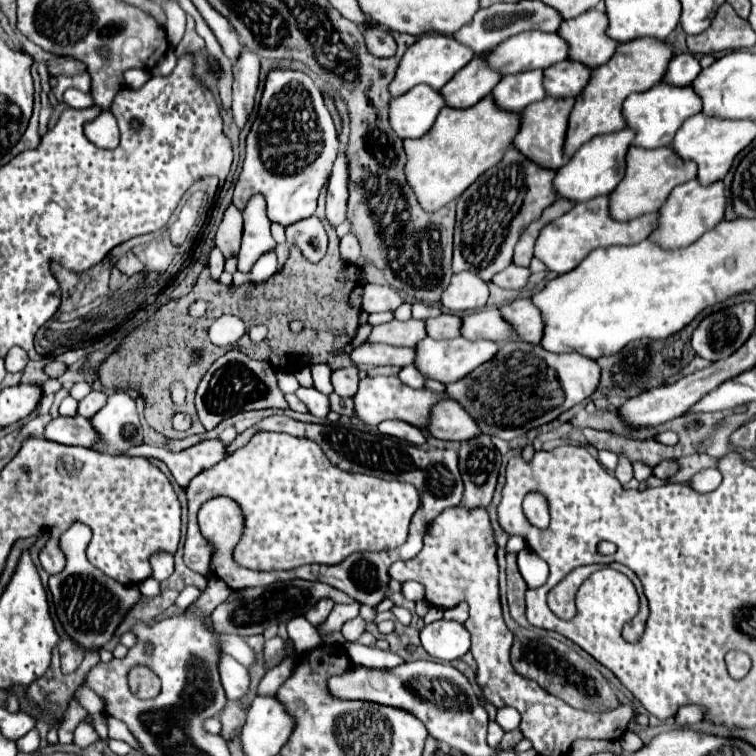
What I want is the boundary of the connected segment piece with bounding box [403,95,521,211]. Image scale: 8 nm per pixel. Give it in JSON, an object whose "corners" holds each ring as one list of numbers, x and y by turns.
{"corners":[[487,95,469,109,443,107,433,129,419,139,405,139,407,183,427,211,441,209,457,199,479,175,497,165,519,133,521,115,501,109,493,95]]}

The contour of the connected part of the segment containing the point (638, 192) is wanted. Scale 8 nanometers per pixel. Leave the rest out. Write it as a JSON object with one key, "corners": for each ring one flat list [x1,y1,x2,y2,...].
{"corners":[[635,145,627,151,627,171,619,189,611,193,611,217,617,221,629,221,643,213,659,211,659,205,667,201,671,189,697,177,695,161,685,161,671,147,667,149,639,149]]}

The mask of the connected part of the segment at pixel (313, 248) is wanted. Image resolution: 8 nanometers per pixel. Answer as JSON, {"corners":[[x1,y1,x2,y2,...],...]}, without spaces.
{"corners":[[315,215,307,217,303,221,297,221,295,225,287,225,285,237,287,237,285,243,277,245,277,249,275,249,277,257,279,257,279,269,287,261,289,249,293,245,297,245,311,263,321,261,327,251,327,233]]}

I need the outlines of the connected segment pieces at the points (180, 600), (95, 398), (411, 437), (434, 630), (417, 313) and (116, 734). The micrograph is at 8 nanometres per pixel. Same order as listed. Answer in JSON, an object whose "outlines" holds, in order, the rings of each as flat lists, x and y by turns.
{"outlines":[[[191,585,191,593,183,591,183,593,177,597,177,603,175,603,175,605,177,605,179,609,185,609,185,607,187,607,189,603,193,603,193,601,195,601,199,595,201,595,201,591,199,591,197,587,193,587,193,585]],[[91,391,85,399,79,401,79,415,91,419,99,409,105,407,105,401,107,401,107,395,103,391]],[[383,421,383,423,379,423,379,431,383,435,405,439,405,441,409,441,413,445,423,445,427,441,425,435,423,435,423,431,419,431,413,425,403,423,403,421]],[[435,621,421,629,423,649,441,661,461,659,471,649,471,633,459,621]],[[415,303,413,305,413,317,415,319,429,319,441,315,441,309,437,305,427,305,427,303]],[[109,717,109,739,119,739,119,741,125,741,127,745,131,745,133,749,141,749,139,741,135,741,135,737,127,729,127,725,115,717]]]}

